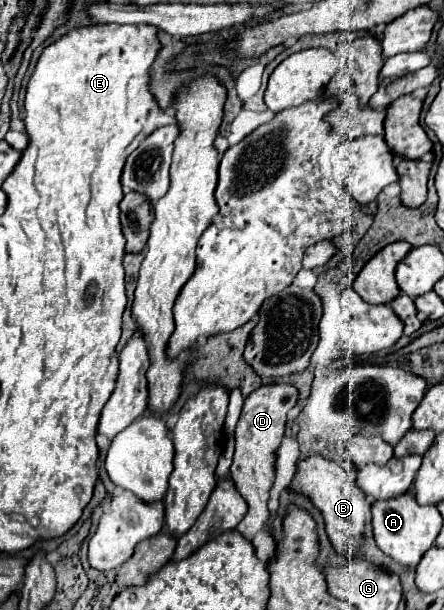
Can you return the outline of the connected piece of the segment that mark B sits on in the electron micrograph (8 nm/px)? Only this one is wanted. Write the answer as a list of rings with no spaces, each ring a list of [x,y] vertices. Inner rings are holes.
[[[317,453],[309,455],[305,459],[299,459],[295,477],[287,485],[287,489],[291,493],[305,495],[321,511],[329,541],[333,543],[333,547],[339,553],[349,555],[355,551],[355,545],[361,543],[361,539],[363,539],[365,517],[371,509],[371,503],[367,501],[367,495],[363,495],[363,491],[359,491],[359,485],[349,477],[349,473],[341,465],[321,457]]]

